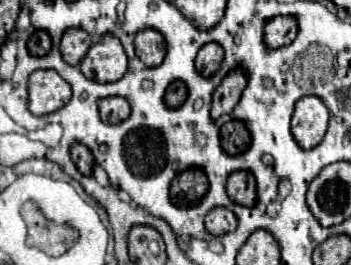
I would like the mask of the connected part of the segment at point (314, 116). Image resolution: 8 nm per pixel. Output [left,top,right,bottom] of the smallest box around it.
[292,96,330,148]

